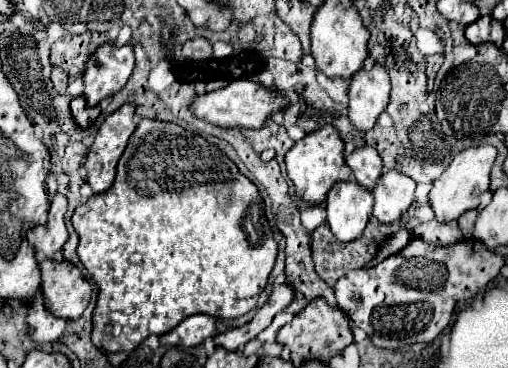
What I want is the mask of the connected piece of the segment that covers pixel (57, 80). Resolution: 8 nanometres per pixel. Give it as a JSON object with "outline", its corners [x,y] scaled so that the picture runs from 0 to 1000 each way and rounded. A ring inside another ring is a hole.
{"outline":[[[104,182],[100,220],[104,220],[112,253],[128,253],[128,242],[132,242],[132,193],[124,193],[120,182]]]}

